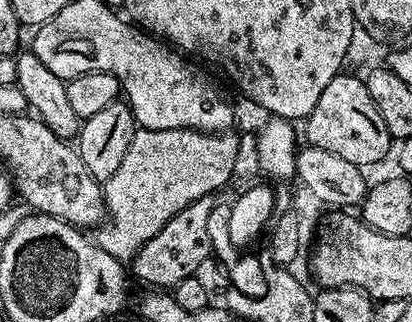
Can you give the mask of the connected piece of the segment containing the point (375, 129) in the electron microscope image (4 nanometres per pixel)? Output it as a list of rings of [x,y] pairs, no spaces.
[[[336,75],[328,86],[324,86],[324,94],[320,94],[316,106],[304,121],[304,140],[309,147],[328,150],[366,170],[369,164],[380,163],[389,152],[391,155],[392,141],[384,118],[380,118],[380,110],[376,110],[376,102],[372,102],[372,94],[368,94],[365,79],[361,75],[346,75]]]

